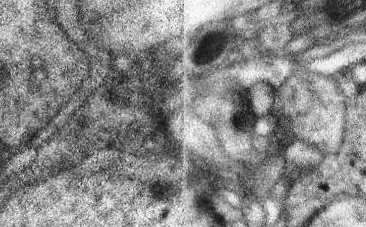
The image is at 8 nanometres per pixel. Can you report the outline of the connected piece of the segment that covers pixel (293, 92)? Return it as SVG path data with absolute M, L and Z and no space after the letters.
M297 70L293 73L277 91L273 91L277 107L273 105L273 113L285 111L293 125L295 125L295 133L297 137L317 145L319 149L327 151L327 153L337 153L343 145L343 139L348 137L348 101L349 97L345 95L345 91L341 93L341 80L331 79L329 75L318 74L307 70Z

